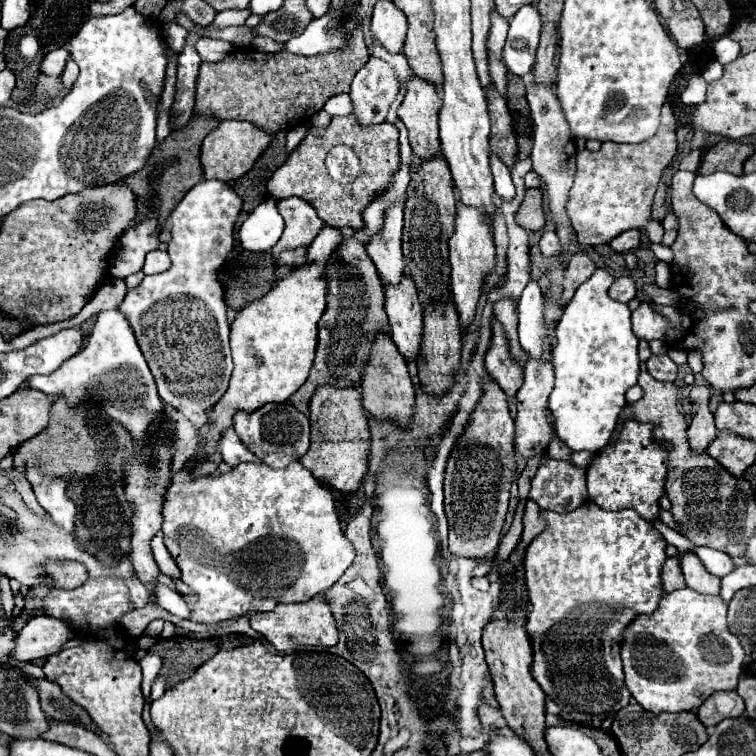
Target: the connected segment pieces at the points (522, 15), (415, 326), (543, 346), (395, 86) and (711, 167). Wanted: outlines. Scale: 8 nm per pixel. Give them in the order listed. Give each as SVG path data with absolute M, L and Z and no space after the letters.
M523 6L509 20L509 36L503 50L503 60L511 74L525 76L535 66L535 52L539 46L539 12L535 6Z
M403 276L399 286L385 286L385 296L391 338L397 350L409 362L417 362L419 344L423 338L423 306L417 298L413 280L409 276Z
M529 282L517 302L519 342L529 358L551 362L551 348L555 346L555 328L547 332L543 324L543 294L537 282Z
M371 56L369 62L357 72L351 84L353 114L357 114L361 126L381 124L387 118L389 106L397 98L401 80L391 64Z
M719 140L711 148L707 148L701 168L701 174L713 174L717 170L743 174L743 162L753 154L753 144L747 142L733 142L733 140Z

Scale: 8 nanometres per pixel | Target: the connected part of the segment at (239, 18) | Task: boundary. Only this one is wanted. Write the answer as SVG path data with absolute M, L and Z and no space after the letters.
M249 8L247 10L223 10L217 14L215 22L211 24L211 28L227 28L227 26L243 26L245 20L249 18Z

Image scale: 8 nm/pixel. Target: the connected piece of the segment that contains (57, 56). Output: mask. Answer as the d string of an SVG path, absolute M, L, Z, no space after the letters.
M65 48L51 50L51 52L45 54L43 60L41 60L41 72L43 72L45 76L61 76L67 58L69 58L69 52L67 52Z

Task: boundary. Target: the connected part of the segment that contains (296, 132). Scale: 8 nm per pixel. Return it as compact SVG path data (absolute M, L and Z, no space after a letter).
M297 126L297 128L289 130L289 134L287 134L287 152L293 152L299 146L299 142L305 138L305 134L307 134L305 126Z

